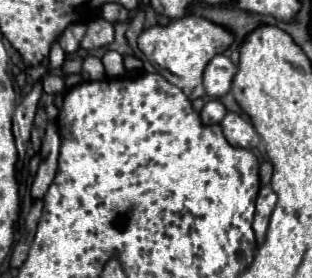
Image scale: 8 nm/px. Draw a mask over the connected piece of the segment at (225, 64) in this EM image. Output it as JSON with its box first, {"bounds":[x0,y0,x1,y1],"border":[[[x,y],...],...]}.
{"bounds":[204,55,236,97],"border":[[[216,55],[204,71],[204,89],[210,97],[224,97],[230,91],[236,65],[226,55]]]}

